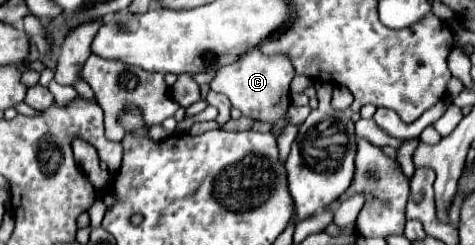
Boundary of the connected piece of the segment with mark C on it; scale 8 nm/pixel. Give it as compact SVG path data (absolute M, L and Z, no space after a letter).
M255 47L247 53L243 53L231 65L221 67L211 81L211 89L227 95L231 105L235 109L239 109L245 117L253 117L257 121L271 121L273 131L277 131L287 123L285 111L291 105L289 83L291 83L293 75L295 75L295 69L287 55L263 55Z

